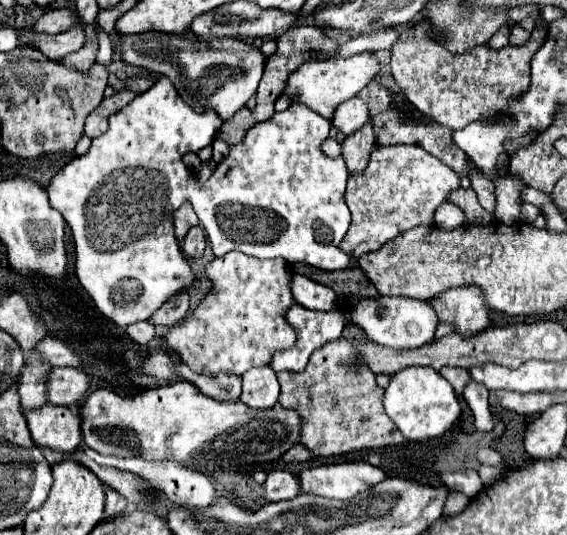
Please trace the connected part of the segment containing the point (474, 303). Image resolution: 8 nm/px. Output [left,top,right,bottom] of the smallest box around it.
[430,287,490,335]

